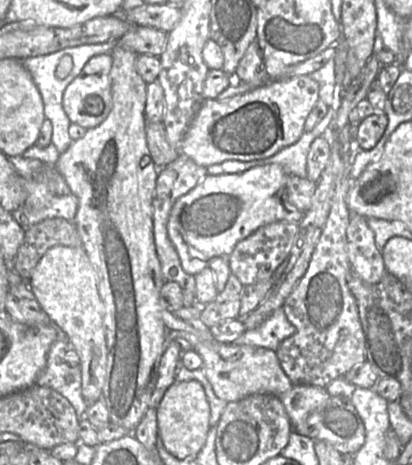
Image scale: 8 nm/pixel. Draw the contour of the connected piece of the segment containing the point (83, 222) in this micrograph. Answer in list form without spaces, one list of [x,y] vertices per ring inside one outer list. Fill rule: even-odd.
[[[117,44],[110,55],[111,111],[101,124],[87,129],[83,137],[73,141],[69,148],[59,155],[55,164],[55,170],[62,175],[72,194],[78,198],[74,225],[81,237],[82,247],[95,270],[98,293],[104,305],[103,322],[108,358],[102,399],[106,403],[110,423],[134,432],[149,407],[161,357],[173,340],[180,340],[202,357],[202,368],[214,393],[227,403],[252,394],[272,394],[279,397],[291,389],[293,384],[283,371],[275,351],[258,346],[219,342],[212,335],[210,327],[199,318],[180,319],[160,304],[159,294],[165,279],[156,253],[152,219],[152,195],[159,168],[150,155],[146,141],[147,83],[136,70],[135,52]]]

